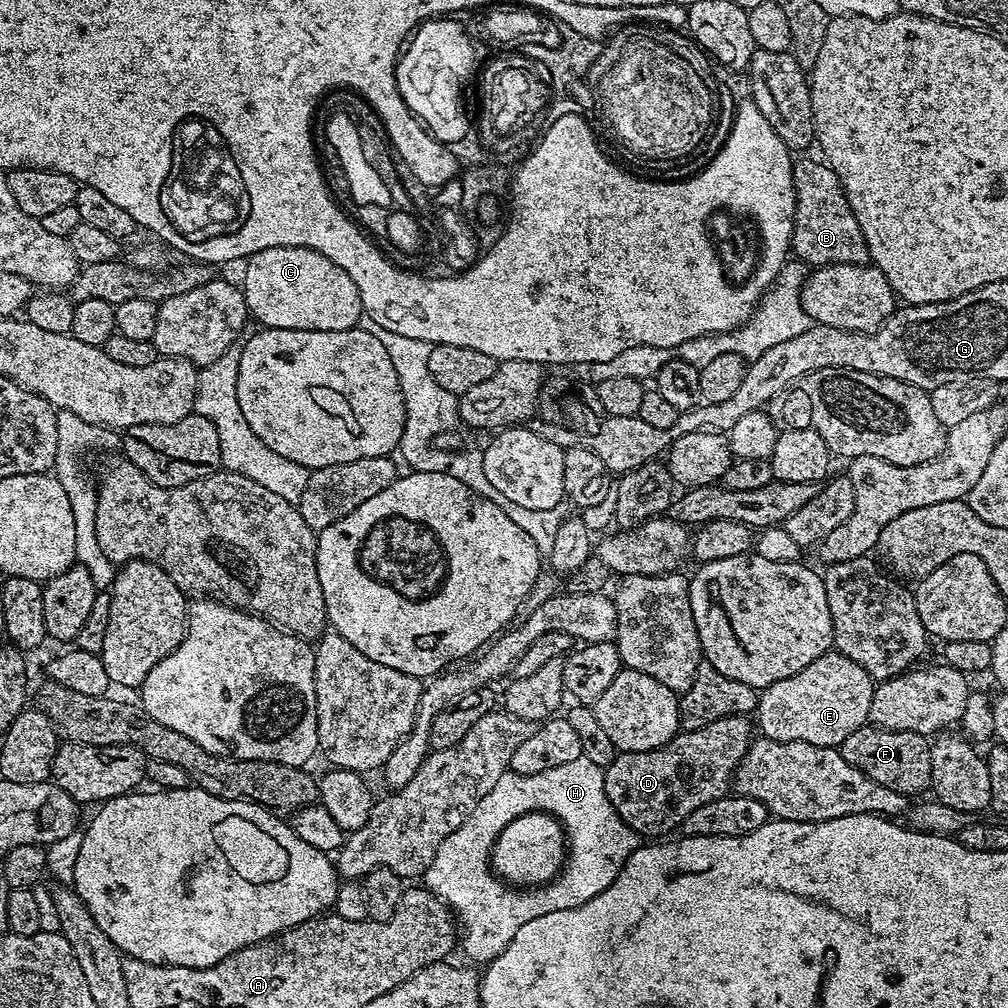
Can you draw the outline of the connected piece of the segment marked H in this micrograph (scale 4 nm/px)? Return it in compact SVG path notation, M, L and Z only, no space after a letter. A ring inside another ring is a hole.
M580 755L574 758L574 762L566 762L566 766L554 766L554 770L542 770L542 774L523 776L511 770L504 772L502 778L498 778L494 790L490 790L486 798L476 803L466 822L462 822L462 826L458 826L454 834L450 834L436 847L434 858L424 871L422 884L452 909L457 921L462 925L462 948L464 944L465 954L470 959L477 960L472 962L484 966L489 960L502 954L506 946L510 946L510 938L514 938L514 934L518 934L518 929L526 926L526 922L533 918L542 918L542 914L559 916L566 910L574 910L590 902L590 898L602 894L602 890L606 890L610 882L618 878L630 854L634 854L634 850L639 848L641 843L641 837L637 836L634 830L630 830L630 826L626 826L622 818L618 818L618 810L614 810L610 798L606 796L604 769L594 766L590 758ZM527 812L549 812L563 824L566 837L566 859L560 875L538 888L509 886L490 871L492 843L499 838L500 831L507 824Z

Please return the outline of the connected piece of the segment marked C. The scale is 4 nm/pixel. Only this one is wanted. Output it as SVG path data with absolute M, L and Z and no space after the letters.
M267 247L247 257L240 289L248 313L265 328L300 330L348 330L359 325L363 316L361 294L350 274L331 262L325 255L308 247Z

